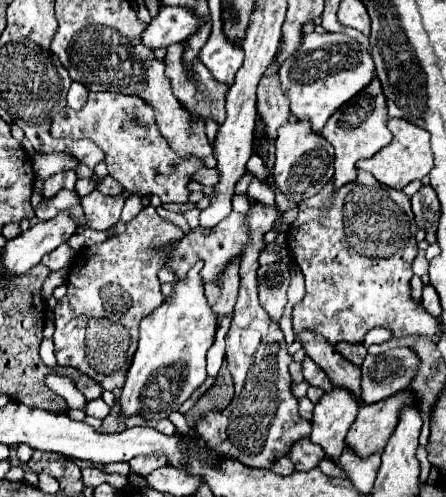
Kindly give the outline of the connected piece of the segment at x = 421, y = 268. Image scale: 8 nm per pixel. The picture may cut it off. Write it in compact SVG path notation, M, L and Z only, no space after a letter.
M419 250L412 265L413 273L419 277L428 274L429 262L425 257L425 253L425 250Z

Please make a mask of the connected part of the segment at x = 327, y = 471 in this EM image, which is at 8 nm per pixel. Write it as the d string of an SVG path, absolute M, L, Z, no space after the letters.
M321 460L318 467L325 475L329 477L347 478L347 474L342 469L337 467L333 462L330 463L330 460Z

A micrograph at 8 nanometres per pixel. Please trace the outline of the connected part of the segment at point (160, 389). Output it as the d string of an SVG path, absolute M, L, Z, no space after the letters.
M197 262L189 270L187 280L175 284L173 296L167 298L155 312L151 312L151 316L147 316L141 322L139 344L119 396L121 420L127 420L135 414L139 414L145 420L169 418L169 414L177 412L181 404L193 394L193 390L197 390L205 382L205 354L215 340L217 318L203 294L203 282L199 276L201 266L203 262Z

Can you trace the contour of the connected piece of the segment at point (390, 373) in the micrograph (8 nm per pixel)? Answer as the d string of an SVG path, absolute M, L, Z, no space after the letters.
M393 348L377 356L367 354L361 366L363 402L379 402L407 390L417 370L419 356L411 348Z

